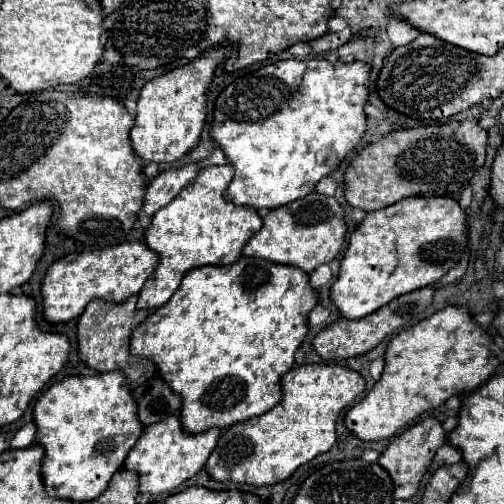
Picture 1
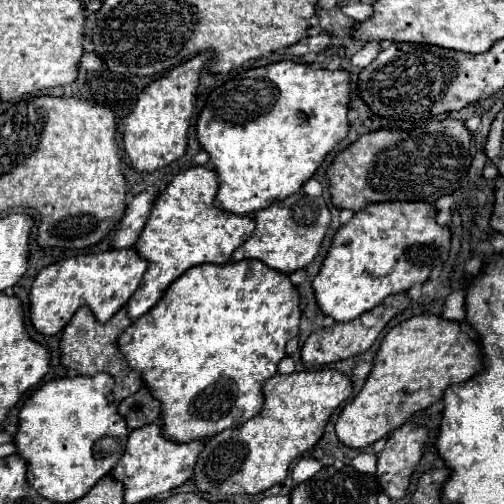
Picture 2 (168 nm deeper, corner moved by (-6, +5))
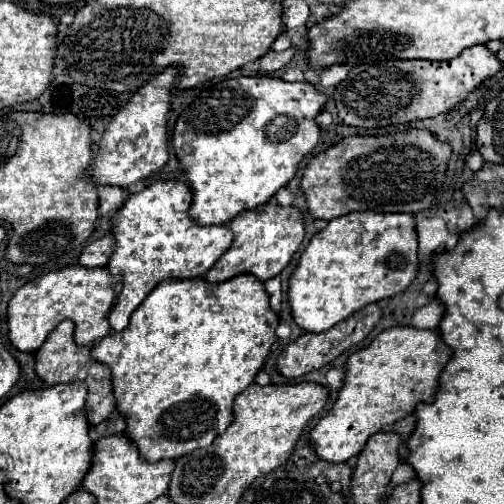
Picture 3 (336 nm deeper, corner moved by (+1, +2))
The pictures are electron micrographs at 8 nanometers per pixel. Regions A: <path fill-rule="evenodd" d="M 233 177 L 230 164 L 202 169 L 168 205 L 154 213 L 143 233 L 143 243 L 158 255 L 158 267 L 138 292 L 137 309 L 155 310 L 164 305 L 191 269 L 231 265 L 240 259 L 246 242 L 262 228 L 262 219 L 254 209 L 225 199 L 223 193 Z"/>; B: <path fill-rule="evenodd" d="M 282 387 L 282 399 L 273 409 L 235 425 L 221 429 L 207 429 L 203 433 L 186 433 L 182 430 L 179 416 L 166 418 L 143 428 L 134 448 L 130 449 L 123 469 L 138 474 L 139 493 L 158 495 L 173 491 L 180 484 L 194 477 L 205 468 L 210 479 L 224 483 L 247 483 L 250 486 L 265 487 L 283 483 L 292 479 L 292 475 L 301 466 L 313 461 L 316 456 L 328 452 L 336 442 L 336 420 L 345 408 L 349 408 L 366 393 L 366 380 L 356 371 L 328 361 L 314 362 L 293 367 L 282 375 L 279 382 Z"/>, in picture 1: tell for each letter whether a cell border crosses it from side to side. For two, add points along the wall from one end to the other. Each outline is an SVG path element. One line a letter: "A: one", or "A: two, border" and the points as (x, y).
A: one
B: two, border (223, 430), (217, 439), (217, 443), (205, 460), (205, 467)

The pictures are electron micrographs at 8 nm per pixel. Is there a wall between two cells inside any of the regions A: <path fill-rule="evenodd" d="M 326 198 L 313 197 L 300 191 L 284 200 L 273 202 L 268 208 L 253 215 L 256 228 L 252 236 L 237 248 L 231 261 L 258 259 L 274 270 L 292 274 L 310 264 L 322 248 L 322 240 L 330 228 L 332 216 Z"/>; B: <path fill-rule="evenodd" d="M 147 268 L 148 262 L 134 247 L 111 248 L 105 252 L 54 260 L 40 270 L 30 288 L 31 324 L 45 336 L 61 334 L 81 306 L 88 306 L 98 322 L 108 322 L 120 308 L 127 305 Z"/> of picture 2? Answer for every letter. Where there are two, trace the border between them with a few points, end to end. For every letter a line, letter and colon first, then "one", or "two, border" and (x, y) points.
A: one
B: one

